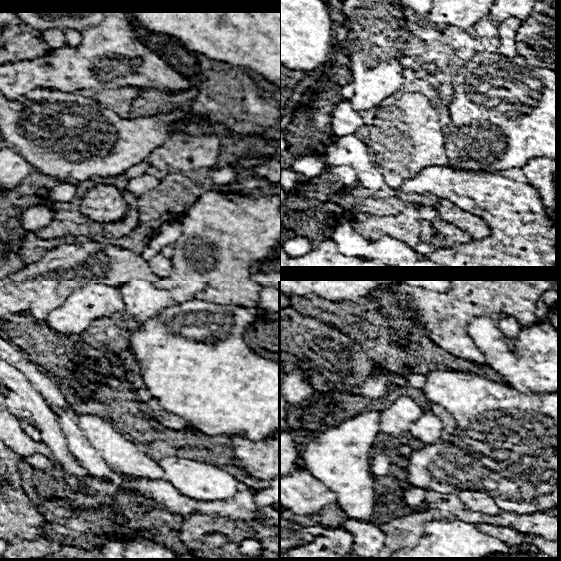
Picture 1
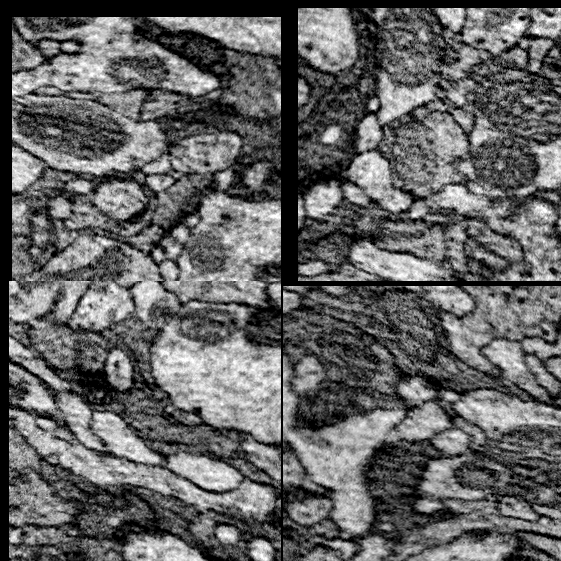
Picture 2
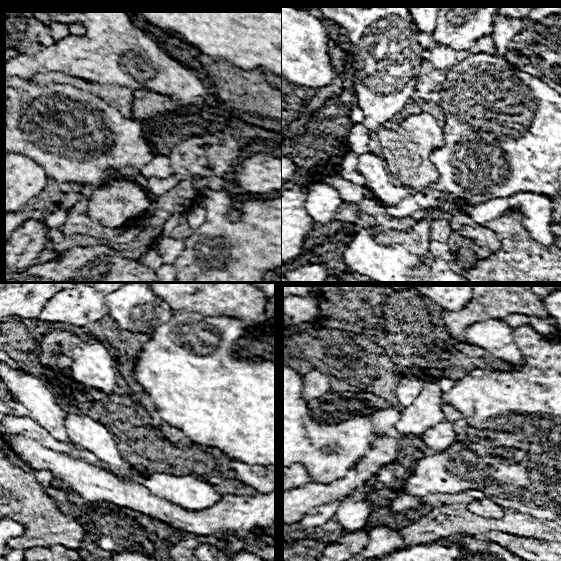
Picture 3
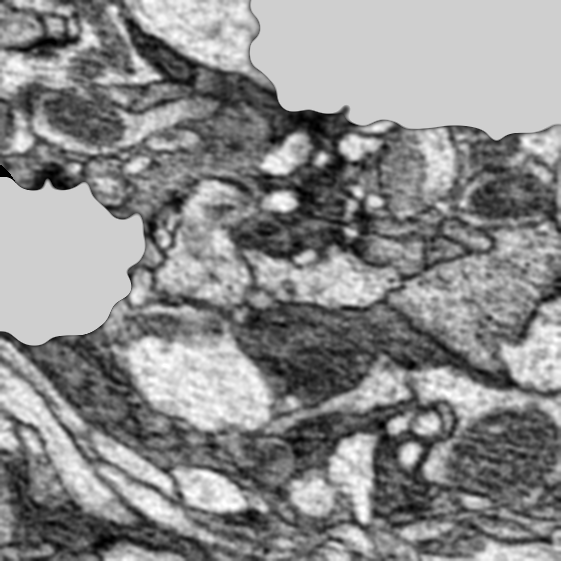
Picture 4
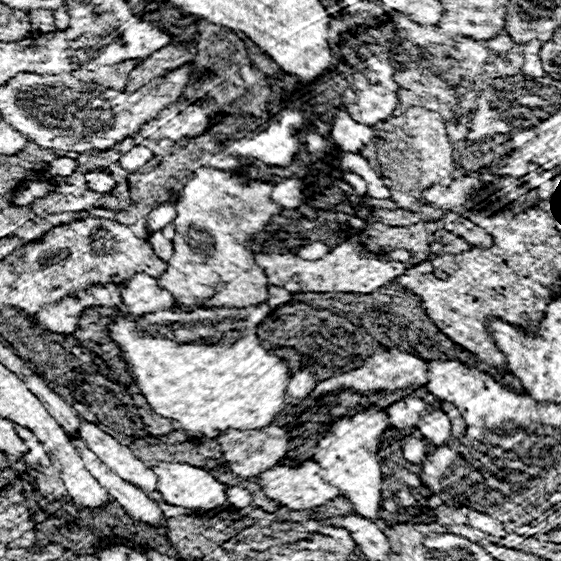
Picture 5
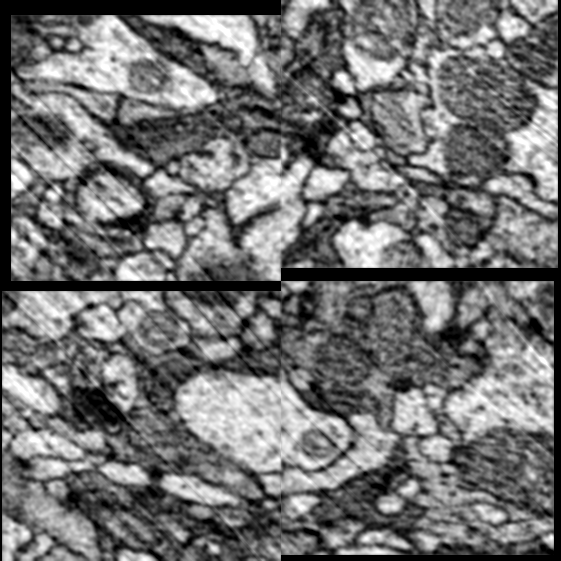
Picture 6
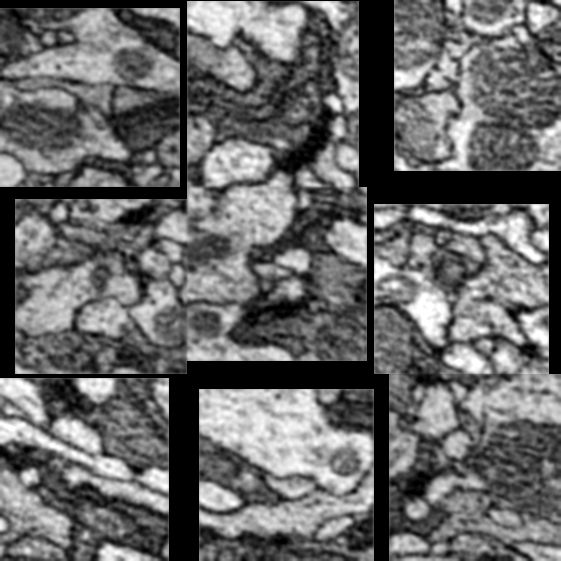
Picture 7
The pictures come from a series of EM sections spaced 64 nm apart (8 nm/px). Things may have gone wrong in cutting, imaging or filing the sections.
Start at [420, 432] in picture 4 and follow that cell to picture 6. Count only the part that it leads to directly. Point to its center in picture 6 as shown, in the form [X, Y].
[437, 448]

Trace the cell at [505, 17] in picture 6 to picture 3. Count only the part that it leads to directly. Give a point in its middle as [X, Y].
[504, 30]

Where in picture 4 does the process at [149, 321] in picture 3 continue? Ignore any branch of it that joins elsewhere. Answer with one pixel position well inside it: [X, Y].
[139, 288]

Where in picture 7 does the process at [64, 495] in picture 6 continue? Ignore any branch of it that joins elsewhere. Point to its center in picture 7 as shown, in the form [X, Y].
[32, 477]

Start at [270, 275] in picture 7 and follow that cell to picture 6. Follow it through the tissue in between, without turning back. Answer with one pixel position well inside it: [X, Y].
[277, 309]

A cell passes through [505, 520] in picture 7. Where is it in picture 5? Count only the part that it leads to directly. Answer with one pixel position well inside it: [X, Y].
[482, 523]

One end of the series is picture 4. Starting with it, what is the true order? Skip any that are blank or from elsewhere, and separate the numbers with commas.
4, 5, 1, 2, 3, 7, 6

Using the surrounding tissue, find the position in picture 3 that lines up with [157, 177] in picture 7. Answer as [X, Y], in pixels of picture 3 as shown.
[176, 185]

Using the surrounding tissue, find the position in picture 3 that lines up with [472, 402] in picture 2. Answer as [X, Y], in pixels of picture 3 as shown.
[459, 385]

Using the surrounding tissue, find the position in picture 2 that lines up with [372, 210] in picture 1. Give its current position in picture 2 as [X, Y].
[393, 232]

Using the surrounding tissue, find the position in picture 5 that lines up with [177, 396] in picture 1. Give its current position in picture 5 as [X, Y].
[179, 405]

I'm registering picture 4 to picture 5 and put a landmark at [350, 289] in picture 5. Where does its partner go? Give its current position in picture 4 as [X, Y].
[348, 304]

